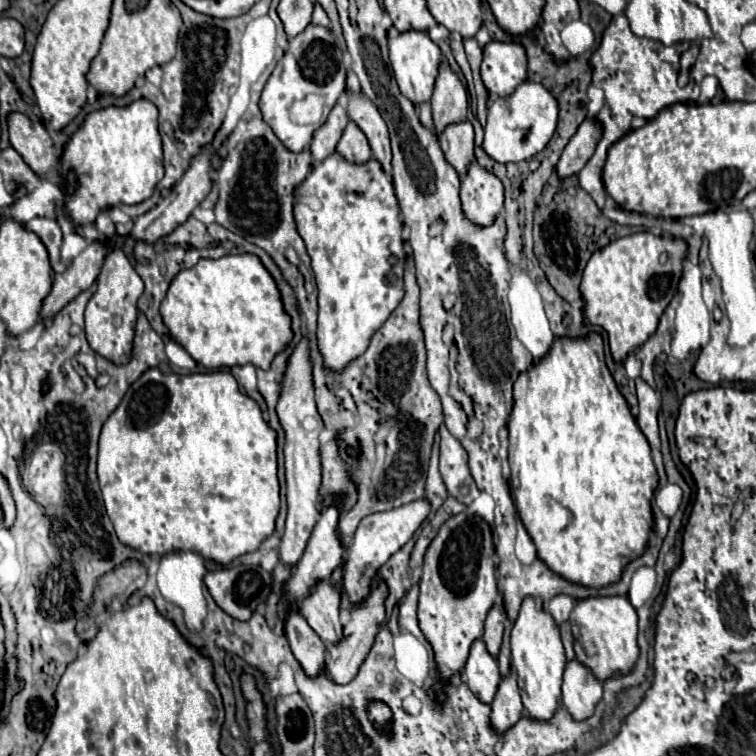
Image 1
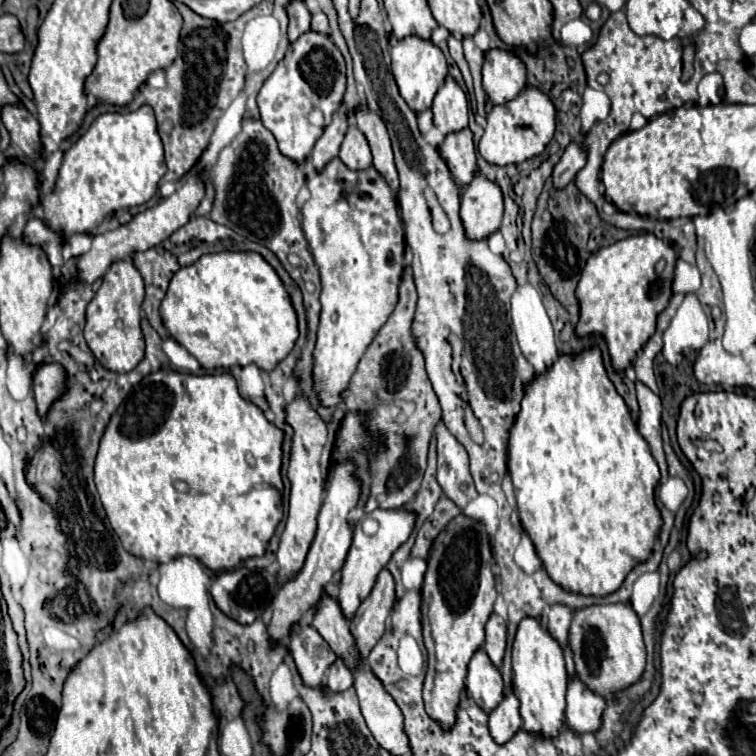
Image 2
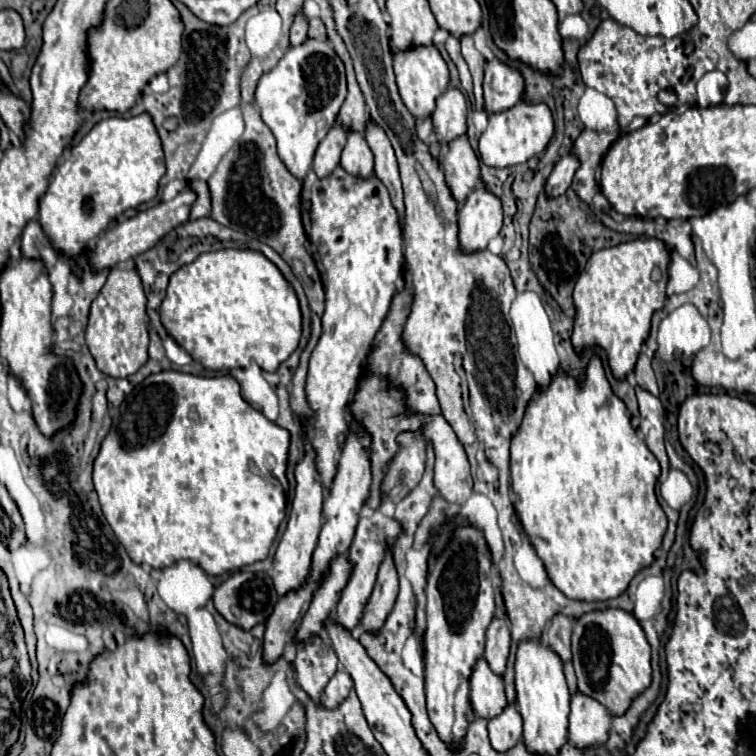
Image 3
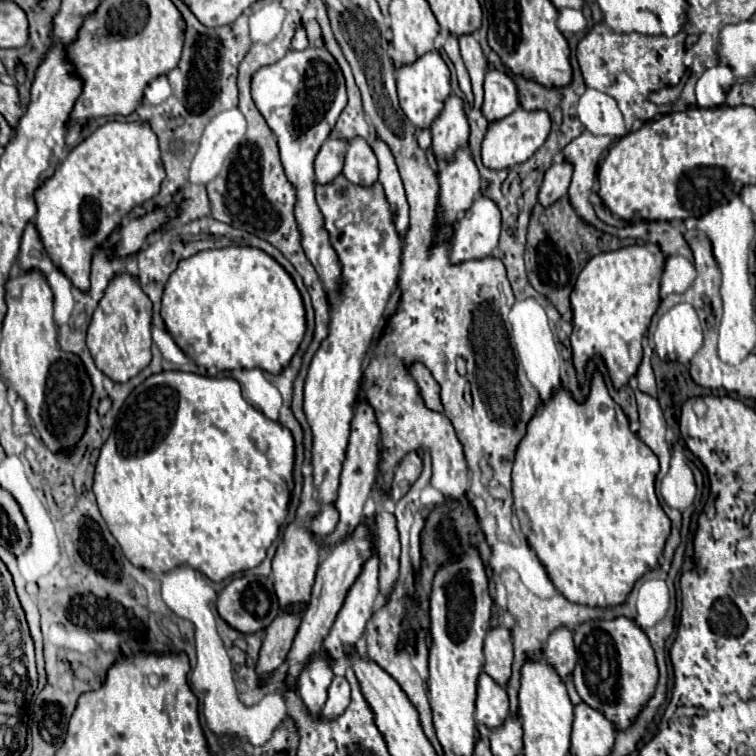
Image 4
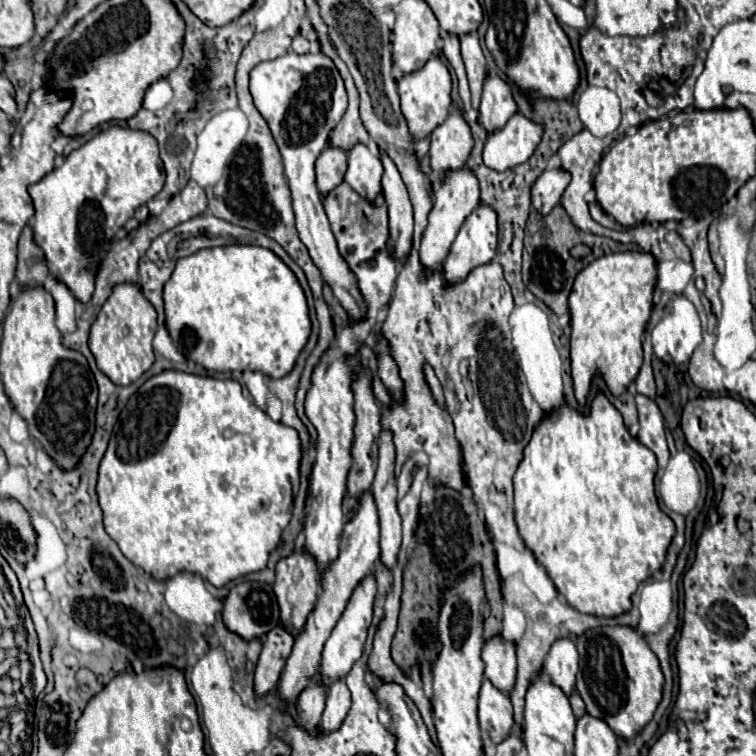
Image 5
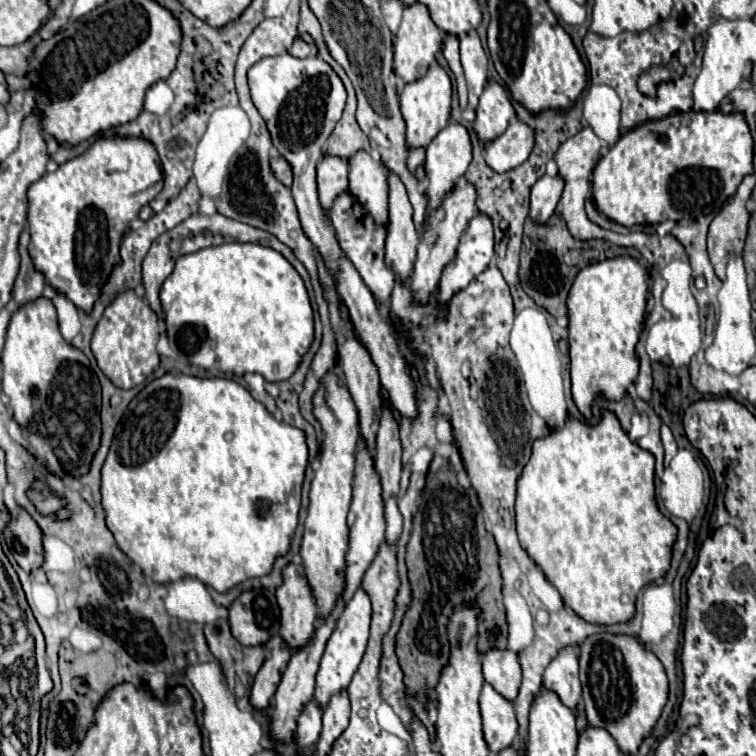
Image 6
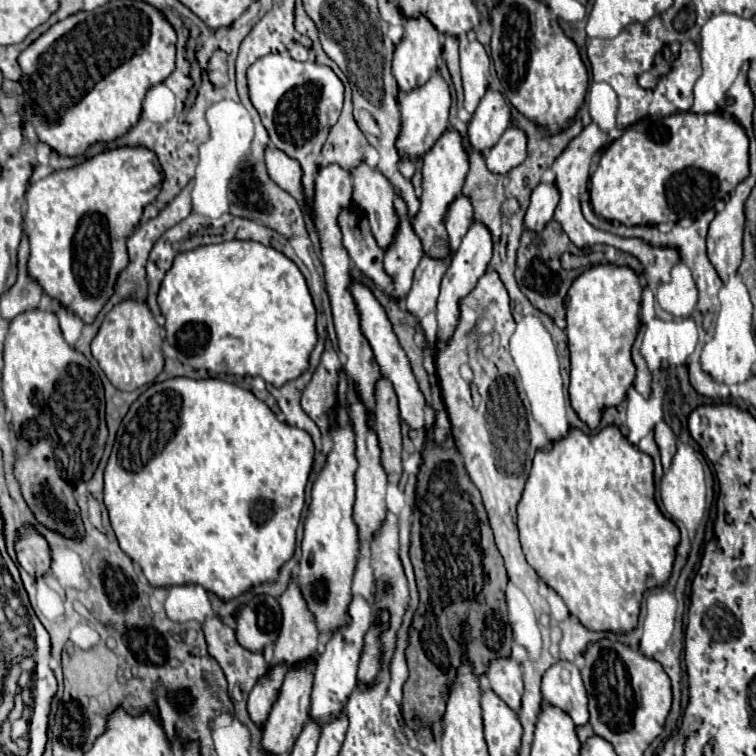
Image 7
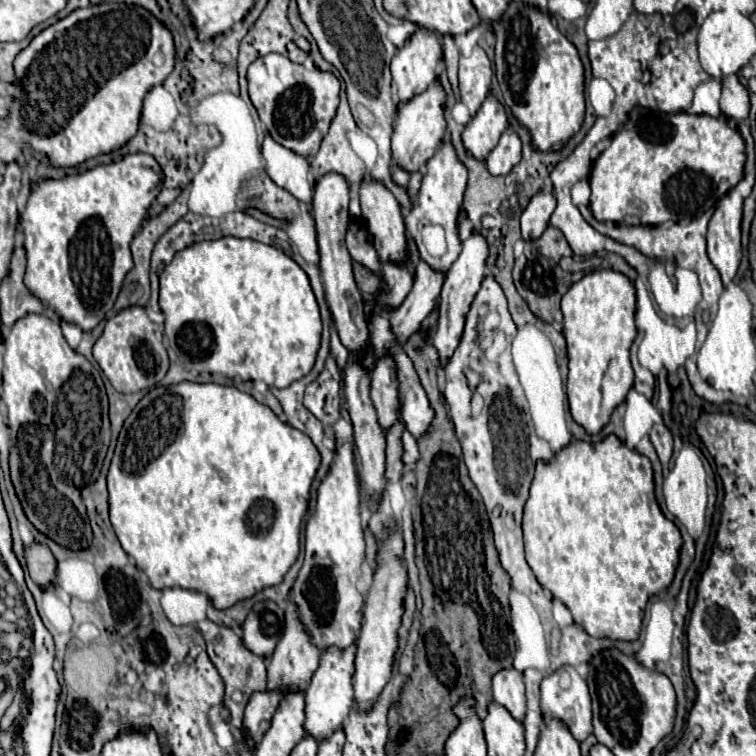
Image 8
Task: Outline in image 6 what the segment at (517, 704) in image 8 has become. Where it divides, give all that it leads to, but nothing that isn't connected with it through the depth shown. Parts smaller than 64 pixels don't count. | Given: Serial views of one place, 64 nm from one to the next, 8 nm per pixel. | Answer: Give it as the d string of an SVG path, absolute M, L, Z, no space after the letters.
M492 648L492 650L484 652L482 666L484 666L484 680L496 692L500 692L508 700L516 698L522 674L520 674L518 656L510 648L506 648L506 650Z

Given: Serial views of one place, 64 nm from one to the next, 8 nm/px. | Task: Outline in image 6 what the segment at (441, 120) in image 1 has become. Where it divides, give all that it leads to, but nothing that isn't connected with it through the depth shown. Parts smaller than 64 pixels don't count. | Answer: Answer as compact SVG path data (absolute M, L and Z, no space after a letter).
M450 120L448 126L436 134L436 138L428 144L428 150L426 150L426 174L430 178L430 186L426 190L428 210L434 210L436 206L440 206L442 196L448 194L448 190L452 190L452 186L456 186L456 182L464 176L470 160L472 160L470 134L460 122Z

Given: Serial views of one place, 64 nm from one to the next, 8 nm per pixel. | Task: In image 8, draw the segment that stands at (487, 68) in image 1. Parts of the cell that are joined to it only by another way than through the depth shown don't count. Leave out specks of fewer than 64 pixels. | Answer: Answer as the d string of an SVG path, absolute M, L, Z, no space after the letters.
M488 94L482 106L478 108L476 116L466 124L466 130L462 132L462 142L474 158L484 160L490 150L498 144L500 134L508 128L508 116L506 108L498 102L496 96Z

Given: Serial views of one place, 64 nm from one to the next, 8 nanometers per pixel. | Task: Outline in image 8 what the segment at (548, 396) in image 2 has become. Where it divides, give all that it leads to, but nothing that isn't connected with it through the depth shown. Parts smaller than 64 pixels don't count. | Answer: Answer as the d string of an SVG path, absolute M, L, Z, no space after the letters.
M608 434L594 444L572 440L550 462L536 462L530 496L524 506L522 530L526 562L538 582L568 606L574 622L588 634L612 640L638 638L646 602L652 594L670 586L682 546L680 530L662 514L654 498L650 460L630 450L616 434Z

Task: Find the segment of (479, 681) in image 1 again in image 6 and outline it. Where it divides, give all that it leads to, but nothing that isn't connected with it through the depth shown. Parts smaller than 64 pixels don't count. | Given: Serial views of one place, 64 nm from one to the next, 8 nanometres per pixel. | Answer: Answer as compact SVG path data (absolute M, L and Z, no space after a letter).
M488 682L482 686L480 692L480 714L484 726L484 740L488 742L490 750L498 752L514 742L518 730L514 706Z

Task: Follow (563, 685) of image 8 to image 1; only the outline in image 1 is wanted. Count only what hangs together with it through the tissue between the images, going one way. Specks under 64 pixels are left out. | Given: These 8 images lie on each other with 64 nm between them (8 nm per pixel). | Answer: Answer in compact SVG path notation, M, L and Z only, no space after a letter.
M558 594L558 596L554 596L552 600L546 602L546 610L554 616L556 624L562 624L562 622L568 620L572 606L574 606L574 600L568 594Z

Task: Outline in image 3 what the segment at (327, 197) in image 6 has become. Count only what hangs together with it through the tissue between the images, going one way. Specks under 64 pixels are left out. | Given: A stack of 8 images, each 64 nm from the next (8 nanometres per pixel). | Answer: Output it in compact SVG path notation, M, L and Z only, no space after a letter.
M336 120L336 124L330 128L326 138L318 144L314 154L312 168L318 178L328 176L340 164L340 152L344 148L344 142L346 142L346 128L340 120Z

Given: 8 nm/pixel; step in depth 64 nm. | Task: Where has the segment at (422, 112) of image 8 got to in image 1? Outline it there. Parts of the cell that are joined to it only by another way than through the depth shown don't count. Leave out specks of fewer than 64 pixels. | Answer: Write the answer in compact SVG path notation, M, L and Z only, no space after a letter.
M396 28L388 30L388 46L390 46L390 62L392 62L394 78L400 86L400 92L406 98L410 98L414 104L430 100L434 90L436 70L438 70L438 64L442 62L440 48L430 40L426 32L418 32L418 30L398 32Z

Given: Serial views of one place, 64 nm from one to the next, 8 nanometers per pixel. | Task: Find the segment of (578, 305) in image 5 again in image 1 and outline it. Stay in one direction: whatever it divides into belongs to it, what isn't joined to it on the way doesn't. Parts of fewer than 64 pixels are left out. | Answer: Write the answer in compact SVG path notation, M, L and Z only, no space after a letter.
M636 232L592 254L580 284L586 302L584 316L588 324L598 324L608 332L614 360L624 360L630 350L642 346L656 332L664 308L678 292L686 252L688 242L684 238Z

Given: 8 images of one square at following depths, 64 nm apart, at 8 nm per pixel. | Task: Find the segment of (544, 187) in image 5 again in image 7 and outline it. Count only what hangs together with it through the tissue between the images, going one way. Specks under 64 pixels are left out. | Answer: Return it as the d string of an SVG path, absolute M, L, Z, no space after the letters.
M540 182L532 190L530 206L528 206L528 212L526 212L526 218L524 218L524 226L528 230L534 230L534 232L544 230L546 222L552 220L552 216L554 216L554 210L558 206L558 200L560 200L558 186L554 182L552 184Z

